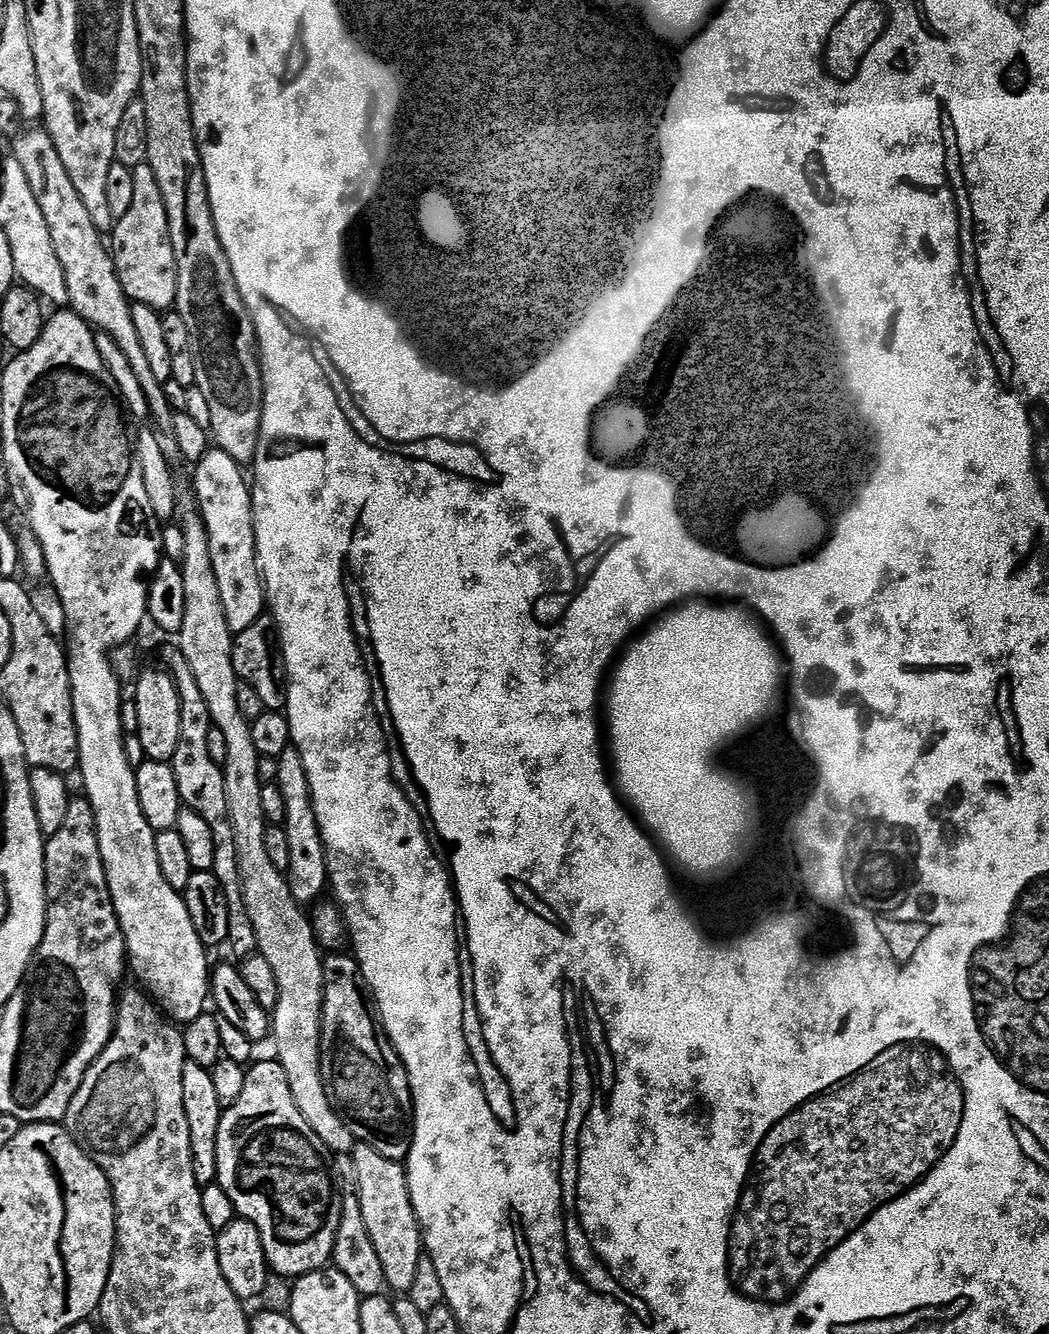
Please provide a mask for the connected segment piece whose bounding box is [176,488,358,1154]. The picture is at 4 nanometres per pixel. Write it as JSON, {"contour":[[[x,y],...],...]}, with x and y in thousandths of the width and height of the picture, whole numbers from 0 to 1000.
{"contour":[[[175,366],[171,367],[168,370],[168,382],[170,391],[173,394],[173,406],[175,408],[173,412],[175,414],[175,420],[173,419],[172,424],[174,427],[173,436],[177,442],[177,464],[173,466],[173,472],[170,475],[170,485],[173,487],[173,490],[177,493],[177,496],[181,496],[181,502],[185,505],[185,508],[189,511],[189,517],[193,517],[193,523],[196,523],[196,529],[200,529],[200,538],[202,539],[202,545],[214,554],[214,570],[212,567],[212,575],[214,576],[214,582],[215,583],[215,604],[217,605],[217,615],[223,622],[223,634],[227,637],[227,652],[229,653],[229,663],[231,663],[231,670],[235,676],[235,682],[238,691],[242,694],[242,700],[244,701],[244,710],[247,716],[254,718],[254,721],[257,721],[257,727],[261,727],[261,736],[265,736],[265,751],[263,755],[257,759],[257,780],[258,782],[263,782],[263,789],[261,789],[262,794],[266,795],[269,802],[273,802],[273,808],[276,811],[276,820],[280,820],[280,826],[284,829],[284,832],[288,832],[288,838],[292,838],[292,841],[296,841],[296,847],[299,847],[299,850],[303,850],[303,853],[307,853],[307,856],[313,860],[314,864],[316,865],[332,865],[339,860],[341,855],[336,851],[336,846],[330,842],[329,837],[320,835],[317,836],[316,843],[320,845],[320,849],[316,849],[316,846],[309,840],[303,840],[297,831],[294,827],[300,823],[303,827],[312,828],[314,827],[313,819],[309,816],[309,809],[305,804],[305,776],[307,775],[307,754],[309,752],[309,717],[307,711],[301,704],[301,699],[297,696],[297,690],[292,686],[291,681],[280,673],[280,670],[276,670],[276,664],[275,663],[272,654],[263,651],[263,648],[259,645],[259,642],[255,639],[255,627],[252,624],[252,591],[248,588],[248,572],[250,567],[244,564],[242,559],[242,554],[239,552],[239,546],[237,537],[233,537],[233,534],[229,531],[229,516],[230,513],[223,502],[223,496],[220,496],[221,482],[223,475],[219,472],[219,469],[215,469],[215,457],[212,457],[212,445],[208,445],[208,433],[204,433],[203,422],[200,420],[199,411],[199,400],[195,396],[195,391],[192,388],[191,382],[187,378],[186,371],[182,368],[175,368]]]}

